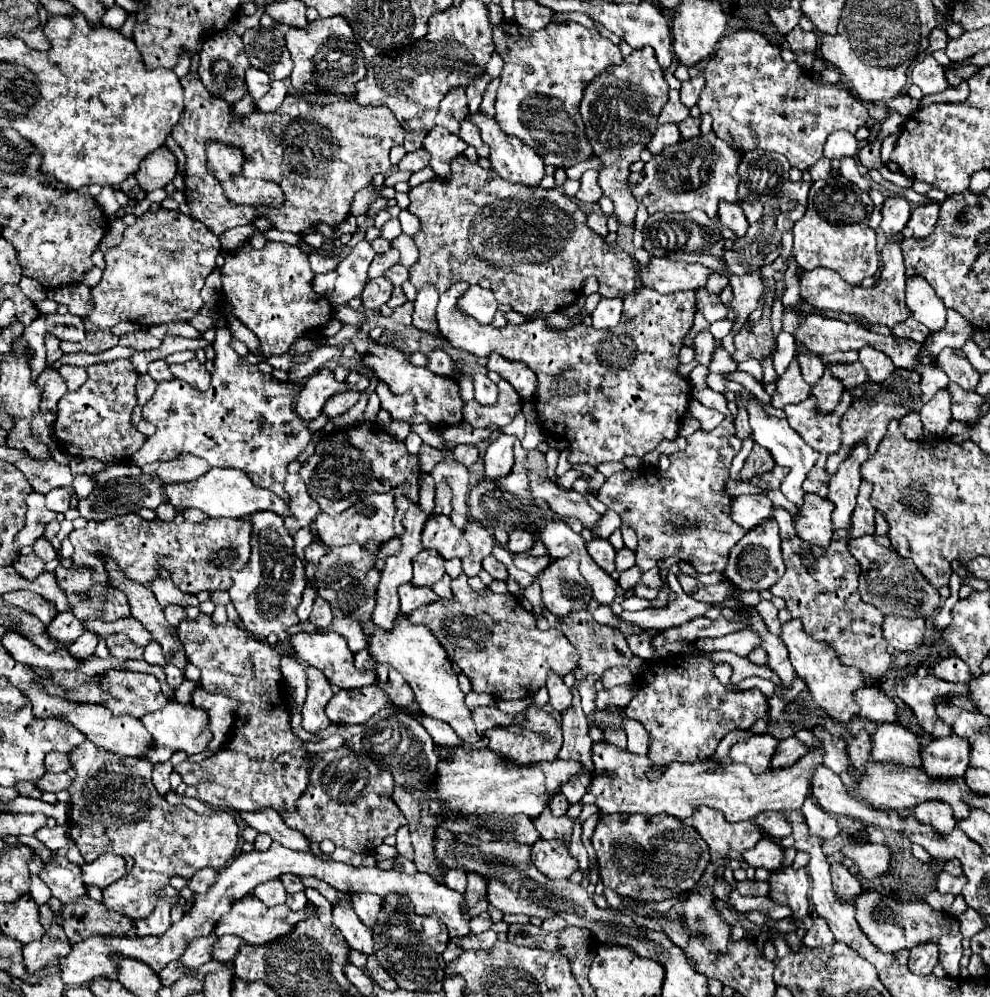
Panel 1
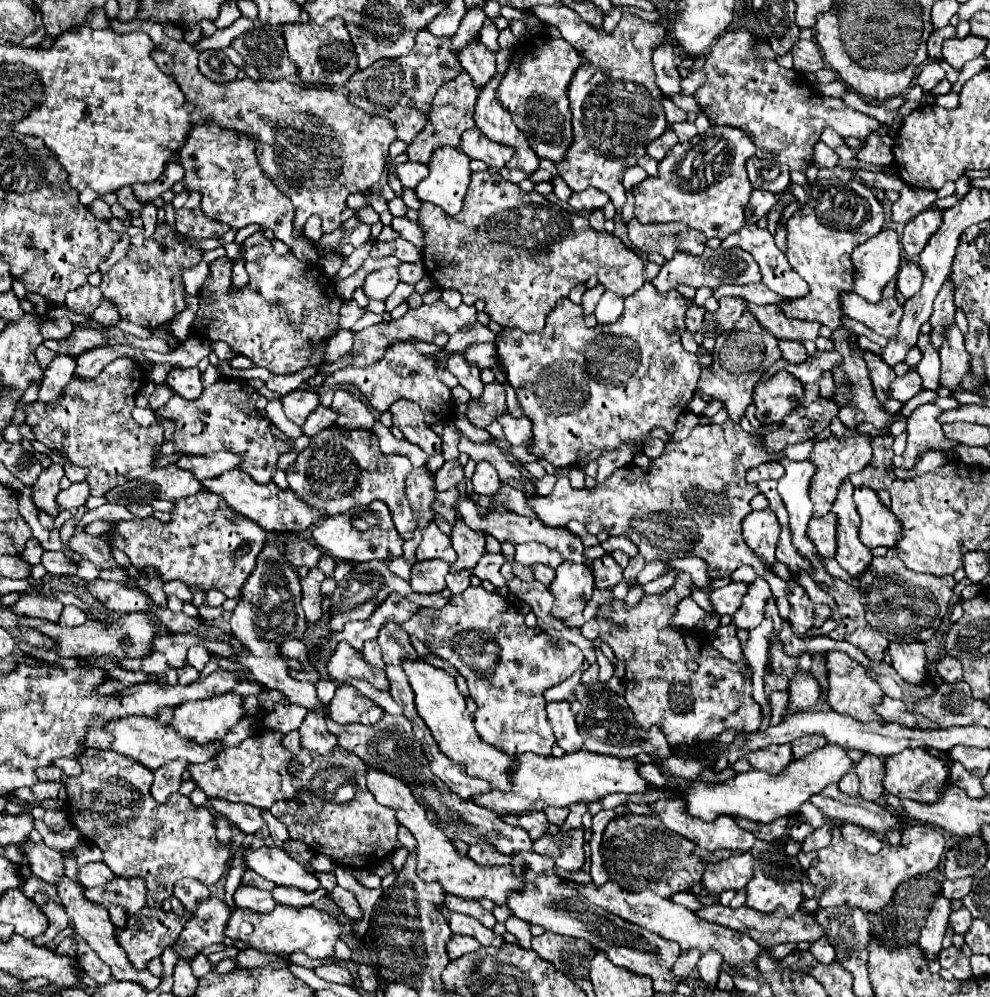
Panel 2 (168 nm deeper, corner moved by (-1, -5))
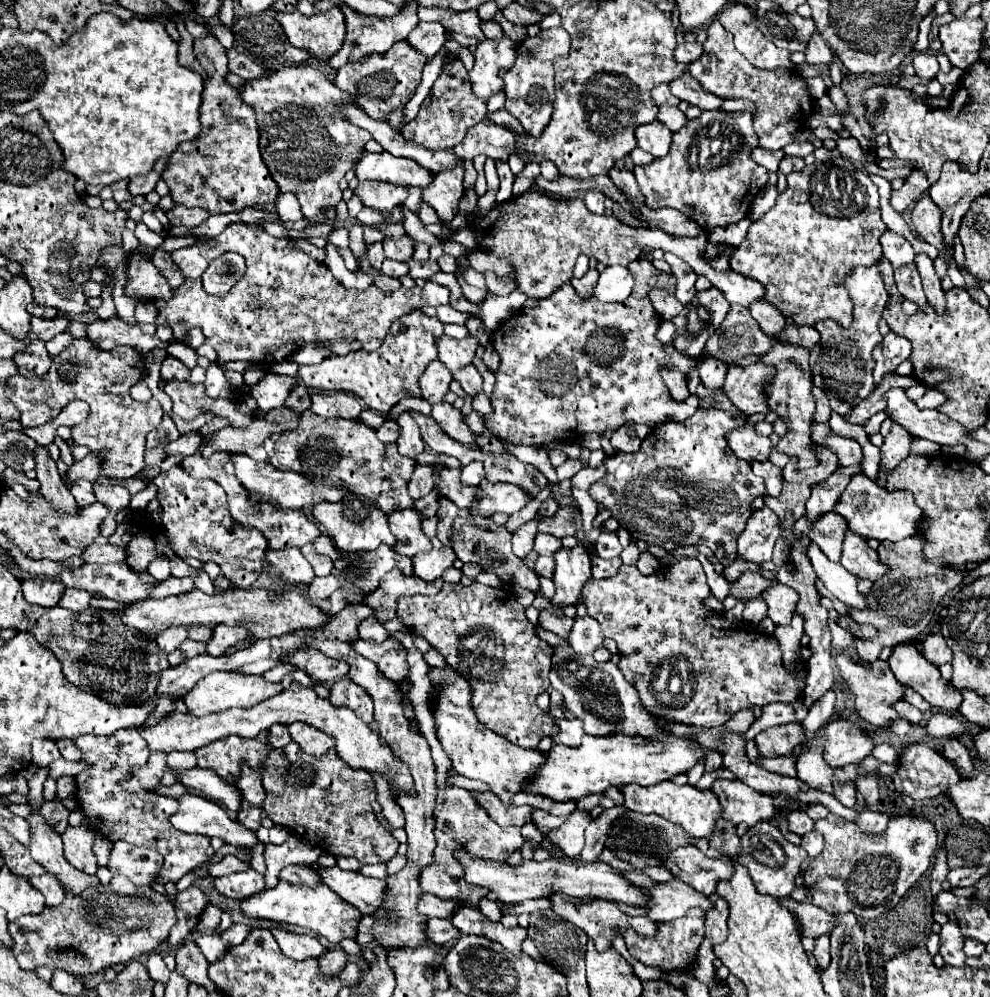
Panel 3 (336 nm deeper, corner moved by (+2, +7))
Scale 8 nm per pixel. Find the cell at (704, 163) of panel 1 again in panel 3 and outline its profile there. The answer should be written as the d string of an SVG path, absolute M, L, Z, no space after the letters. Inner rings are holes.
M705 110L699 118L689 120L683 130L673 134L671 150L663 158L655 158L649 166L635 166L633 174L639 182L639 188L645 196L645 204L653 210L657 208L675 208L691 218L707 230L713 226L729 226L733 222L739 222L747 216L749 206L753 204L755 196L765 188L767 184L767 168L755 164L749 154L757 146L757 134L753 130L753 114L751 112L723 112L723 110ZM707 136L711 140L711 156L701 162L699 160L699 140Z

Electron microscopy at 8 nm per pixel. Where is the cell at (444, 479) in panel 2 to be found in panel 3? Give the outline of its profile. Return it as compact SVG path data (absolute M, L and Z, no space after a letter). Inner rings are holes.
M427 464L415 466L415 472L413 472L411 482L409 482L411 498L417 500L417 498L429 494L433 490L435 482L437 482L437 468L435 466L427 466Z

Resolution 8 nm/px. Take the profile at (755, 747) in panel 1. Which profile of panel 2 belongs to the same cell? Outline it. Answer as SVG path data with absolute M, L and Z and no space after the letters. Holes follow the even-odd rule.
M770 746L764 750L748 752L746 754L750 766L754 770L764 770L768 774L778 774L778 770L784 770L792 762L792 750L790 746Z

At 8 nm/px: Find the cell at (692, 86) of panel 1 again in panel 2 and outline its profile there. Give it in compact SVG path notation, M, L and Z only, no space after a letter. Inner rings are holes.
M688 70L688 76L682 78L682 92L686 96L692 96L700 86L702 82L706 82L706 72L704 70Z

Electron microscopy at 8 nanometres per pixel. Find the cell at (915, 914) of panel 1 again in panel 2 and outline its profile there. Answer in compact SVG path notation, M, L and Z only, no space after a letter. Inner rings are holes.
M950 946L950 948L940 952L940 966L950 970L954 974L954 978L958 978L958 980L970 980L972 978L968 956L964 956L960 952L960 948L956 948L956 946Z

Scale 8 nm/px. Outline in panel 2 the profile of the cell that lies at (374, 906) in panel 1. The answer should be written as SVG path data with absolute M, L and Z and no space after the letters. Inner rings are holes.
M334 886L334 890L328 892L326 898L330 898L342 910L342 914L348 916L350 920L362 918L362 910L360 910L360 906L356 902L356 896L352 892L348 892L348 890L340 888L340 886Z

